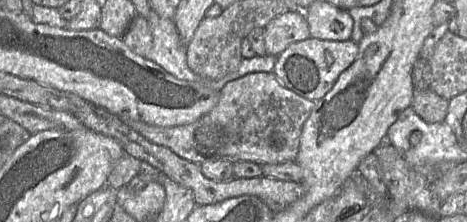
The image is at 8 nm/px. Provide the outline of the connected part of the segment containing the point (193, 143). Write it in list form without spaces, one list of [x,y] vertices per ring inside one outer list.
[[[257,72],[246,74],[228,82],[219,91],[217,105],[193,123],[181,126],[159,127],[139,120],[120,119],[148,141],[164,146],[181,158],[193,163],[251,161],[260,165],[279,164],[296,160],[302,127],[310,116],[315,102],[286,88],[273,72]]]

